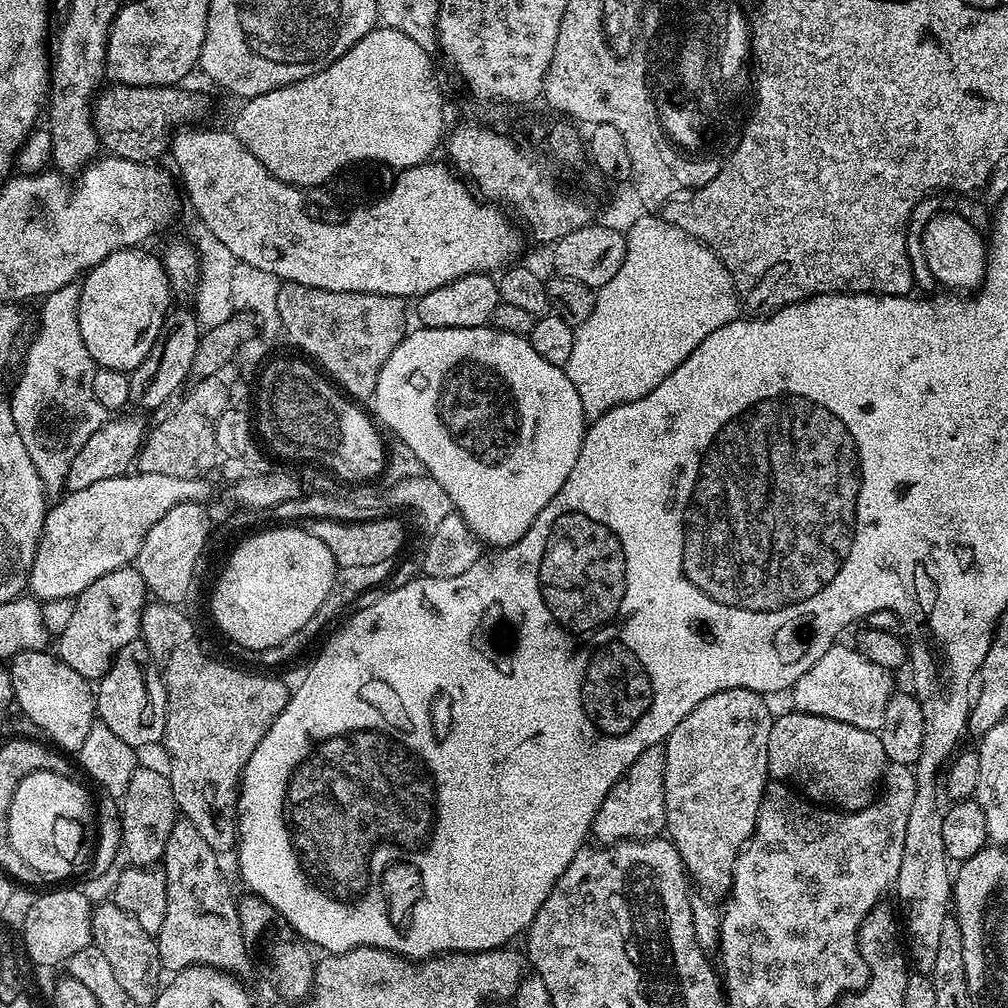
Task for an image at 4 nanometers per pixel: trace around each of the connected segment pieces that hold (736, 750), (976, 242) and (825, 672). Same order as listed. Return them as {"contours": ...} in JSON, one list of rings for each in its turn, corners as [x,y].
{"contours":[[[[727,688],[698,702],[698,706],[674,726],[666,741],[666,832],[676,845],[689,877],[709,888],[704,890],[716,898],[723,897],[731,889],[738,853],[752,839],[752,831],[756,829],[760,803],[770,783],[767,742],[773,719],[769,701],[761,693]]],[[[941,210],[940,213],[929,222],[926,226],[926,230],[922,234],[922,246],[926,250],[926,262],[930,266],[930,274],[934,274],[937,285],[943,286],[943,284],[945,284],[945,286],[948,287],[945,289],[948,290],[975,290],[984,283],[984,267],[988,265],[988,256],[985,237],[980,237],[980,234],[982,234],[982,232],[979,227],[971,225],[970,222],[960,217],[954,210]]],[[[844,642],[833,644],[832,648],[826,650],[826,654],[822,654],[822,658],[818,658],[818,662],[814,662],[814,666],[810,666],[810,670],[806,670],[806,674],[802,674],[802,678],[798,678],[798,682],[792,685],[790,700],[791,703],[792,700],[796,703],[793,704],[795,711],[814,714],[822,718],[834,718],[838,722],[858,726],[858,730],[870,730],[879,733],[884,726],[886,706],[894,695],[894,687],[892,688],[893,673],[887,668],[870,662],[865,658],[863,652],[855,647],[852,648],[847,648]]]]}

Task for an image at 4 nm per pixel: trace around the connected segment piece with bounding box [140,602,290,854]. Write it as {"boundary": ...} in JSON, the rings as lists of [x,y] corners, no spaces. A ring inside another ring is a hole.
{"boundary":[[[149,602],[144,605],[140,619],[140,636],[154,662],[160,667],[160,676],[168,695],[168,717],[162,741],[162,748],[168,751],[166,775],[174,790],[179,815],[192,823],[194,830],[206,838],[206,843],[216,853],[231,853],[238,844],[236,802],[240,795],[241,775],[246,762],[262,742],[266,730],[270,730],[274,718],[278,718],[278,714],[288,704],[290,688],[272,676],[251,676],[240,668],[231,668],[200,652],[196,628],[191,618],[180,611],[184,610],[175,604]]]}

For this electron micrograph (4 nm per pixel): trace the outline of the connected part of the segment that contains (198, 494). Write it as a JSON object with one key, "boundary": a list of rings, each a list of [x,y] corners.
{"boundary":[[[139,471],[94,482],[93,486],[86,486],[84,490],[68,492],[56,502],[58,504],[53,509],[51,507],[45,513],[43,534],[40,536],[39,548],[29,576],[28,588],[31,595],[42,602],[64,597],[73,599],[104,574],[131,565],[150,527],[159,518],[164,517],[177,504],[207,505],[214,496],[213,485],[215,483],[209,477],[173,478],[168,474]]]}

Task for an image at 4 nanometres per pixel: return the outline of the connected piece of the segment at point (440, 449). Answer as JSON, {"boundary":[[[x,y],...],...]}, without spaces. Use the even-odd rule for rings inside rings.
{"boundary":[[[416,326],[409,331],[404,340],[386,358],[376,383],[375,419],[385,428],[392,428],[395,439],[401,444],[410,446],[421,460],[423,471],[438,482],[451,500],[451,507],[459,512],[462,519],[470,526],[470,530],[485,545],[493,544],[499,550],[516,544],[530,530],[534,518],[546,510],[550,498],[562,490],[562,482],[570,478],[570,470],[574,470],[574,462],[578,462],[578,450],[582,450],[582,442],[586,431],[586,417],[582,410],[582,398],[578,398],[578,390],[574,382],[570,382],[567,371],[559,364],[546,362],[538,350],[534,350],[531,339],[518,334],[506,334],[502,330],[485,326],[483,328],[426,328]]]}

